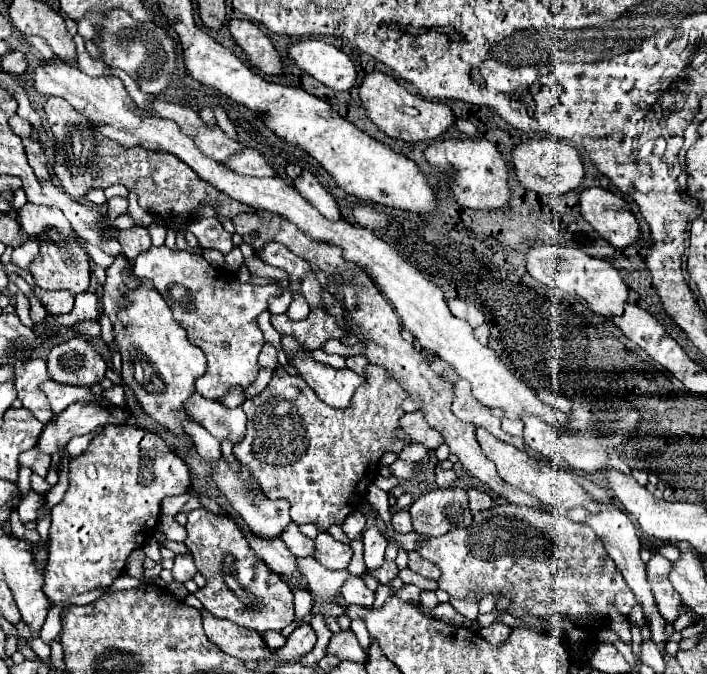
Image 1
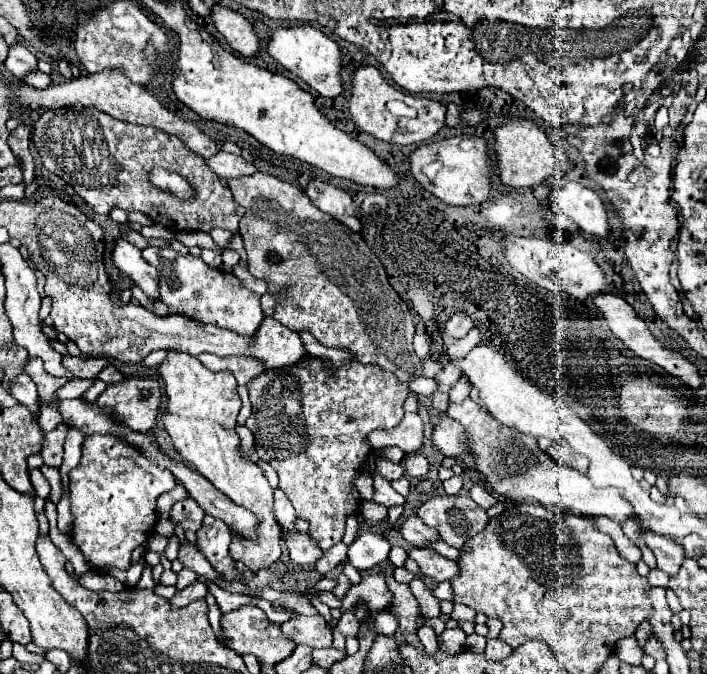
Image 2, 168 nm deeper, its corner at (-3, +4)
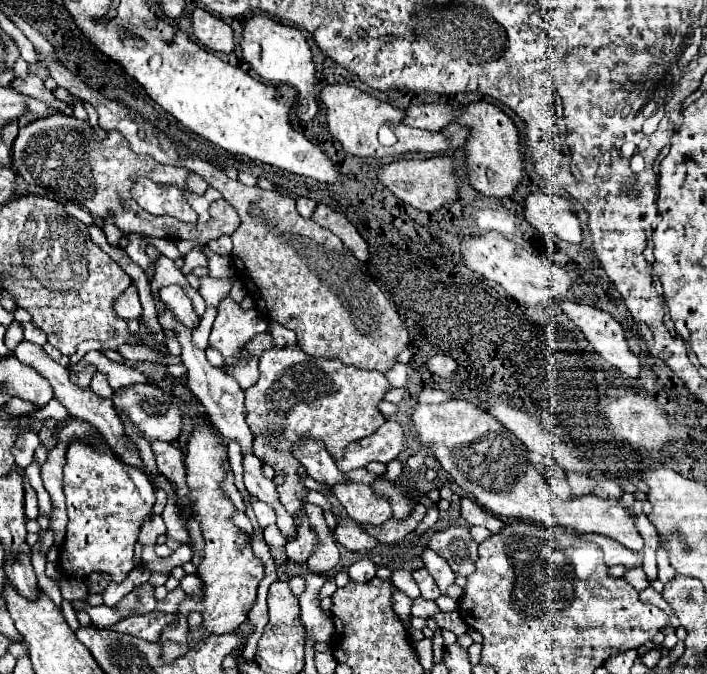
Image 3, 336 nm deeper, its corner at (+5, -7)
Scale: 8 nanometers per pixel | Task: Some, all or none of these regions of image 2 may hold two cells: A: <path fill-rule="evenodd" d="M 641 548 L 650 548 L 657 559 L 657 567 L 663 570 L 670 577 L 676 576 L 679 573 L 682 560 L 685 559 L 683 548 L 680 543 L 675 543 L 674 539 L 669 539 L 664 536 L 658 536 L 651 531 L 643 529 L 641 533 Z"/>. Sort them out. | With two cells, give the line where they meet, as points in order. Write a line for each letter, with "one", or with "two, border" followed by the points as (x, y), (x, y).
A: one

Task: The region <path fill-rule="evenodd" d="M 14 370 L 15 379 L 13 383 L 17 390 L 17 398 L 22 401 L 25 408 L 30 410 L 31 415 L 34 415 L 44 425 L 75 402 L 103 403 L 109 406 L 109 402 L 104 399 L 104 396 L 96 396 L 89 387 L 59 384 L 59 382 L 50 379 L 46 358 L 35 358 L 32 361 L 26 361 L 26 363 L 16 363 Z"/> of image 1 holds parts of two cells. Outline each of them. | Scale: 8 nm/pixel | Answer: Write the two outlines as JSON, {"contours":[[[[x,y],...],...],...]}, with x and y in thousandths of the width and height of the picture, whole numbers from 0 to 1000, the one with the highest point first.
{"contours":[[[[65,531],[23,539],[20,549],[18,568],[24,579],[24,591],[31,595],[31,601],[59,629],[74,625],[75,613],[66,588],[58,576],[58,570],[71,564]]],[[[71,562],[58,570],[58,576],[66,588],[75,619],[81,617],[88,608],[98,605],[106,596],[146,598],[154,602],[154,596],[147,592],[147,588],[136,588],[126,574],[83,570],[83,567]]]]}

